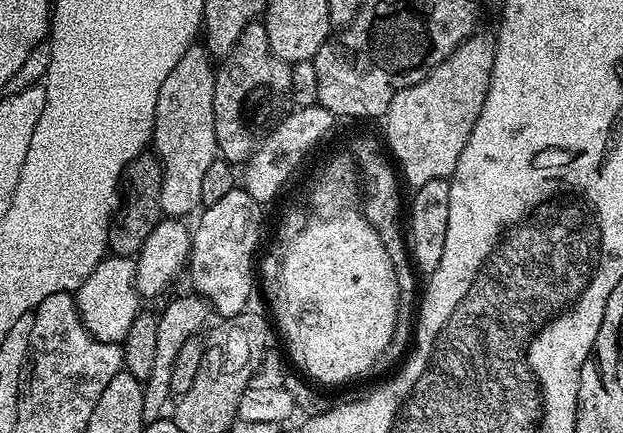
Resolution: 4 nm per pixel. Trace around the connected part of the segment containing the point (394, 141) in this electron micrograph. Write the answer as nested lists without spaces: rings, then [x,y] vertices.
[[[474,32],[422,81],[399,91],[387,107],[383,141],[409,187],[452,177],[455,163],[459,163],[459,155],[471,139],[471,127],[475,127],[475,119],[483,111],[483,99],[487,99],[497,46],[492,32],[481,32]]]

